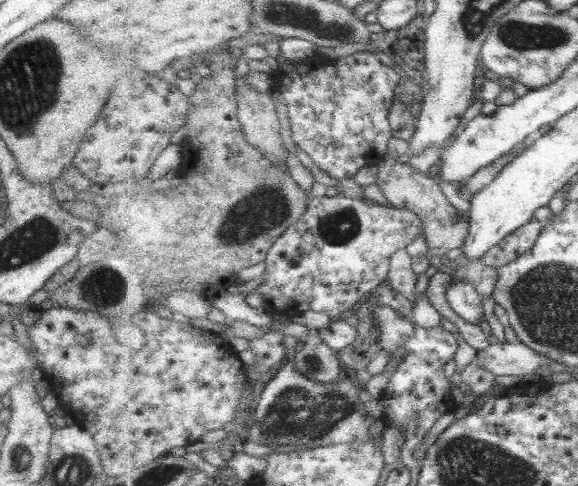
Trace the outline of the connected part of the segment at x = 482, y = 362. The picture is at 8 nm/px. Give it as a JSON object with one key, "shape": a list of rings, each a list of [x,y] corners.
{"shape":[[[497,342],[478,351],[472,363],[485,368],[496,376],[517,376],[534,374],[538,368],[552,362],[522,342],[511,344]]]}

